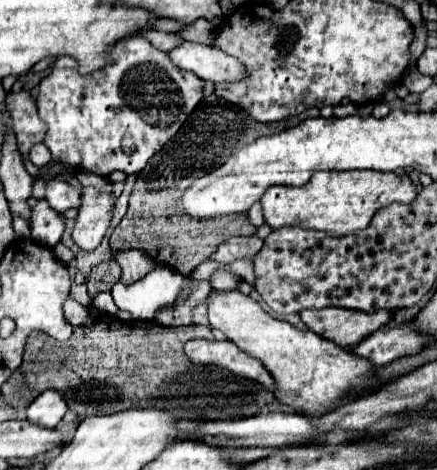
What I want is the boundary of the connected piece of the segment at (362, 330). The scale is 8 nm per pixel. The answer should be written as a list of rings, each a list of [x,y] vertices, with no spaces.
[[[325,307],[325,309],[303,309],[299,313],[301,321],[315,331],[317,335],[323,335],[325,339],[331,339],[333,343],[339,343],[341,347],[353,347],[367,339],[373,331],[381,329],[391,321],[391,311],[355,311],[355,309],[343,309],[343,307]]]

